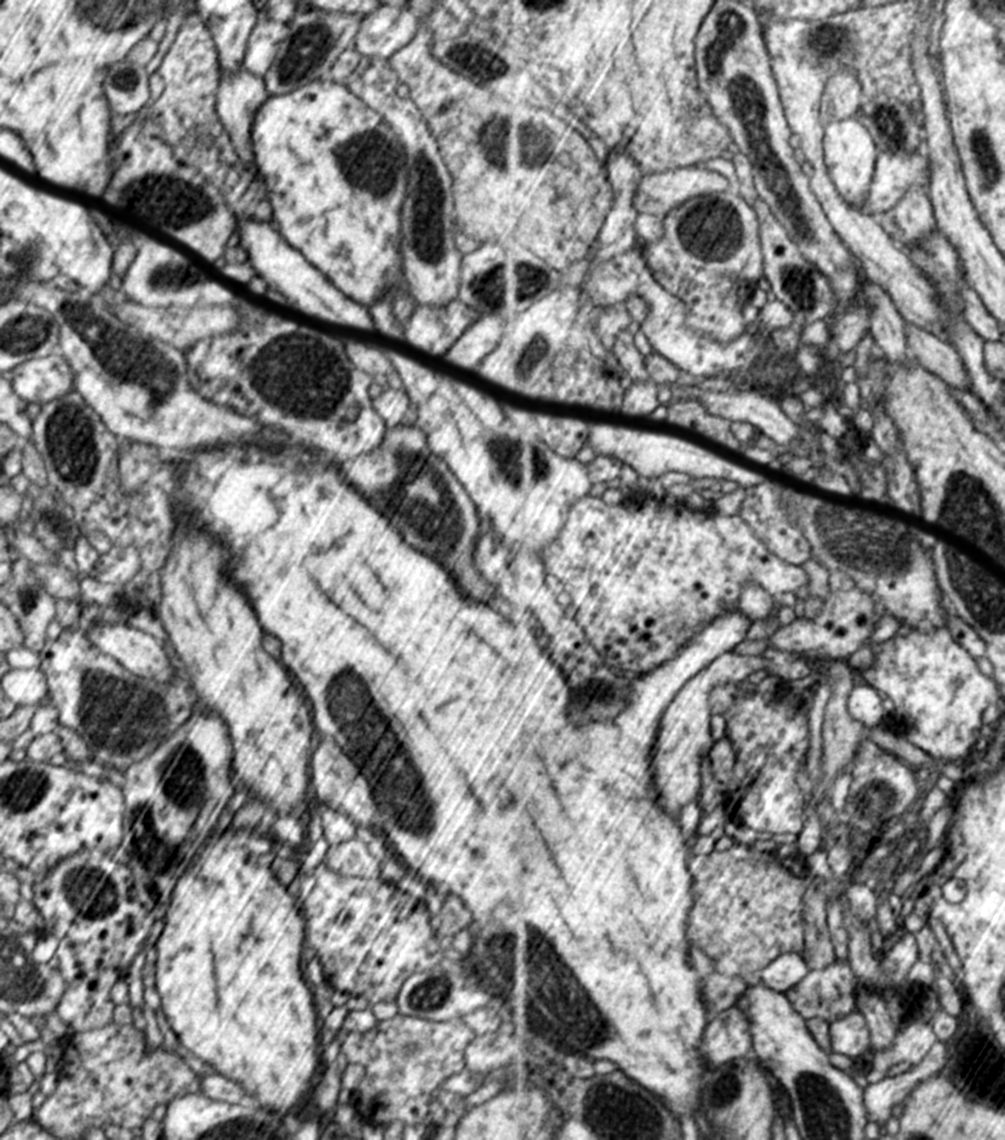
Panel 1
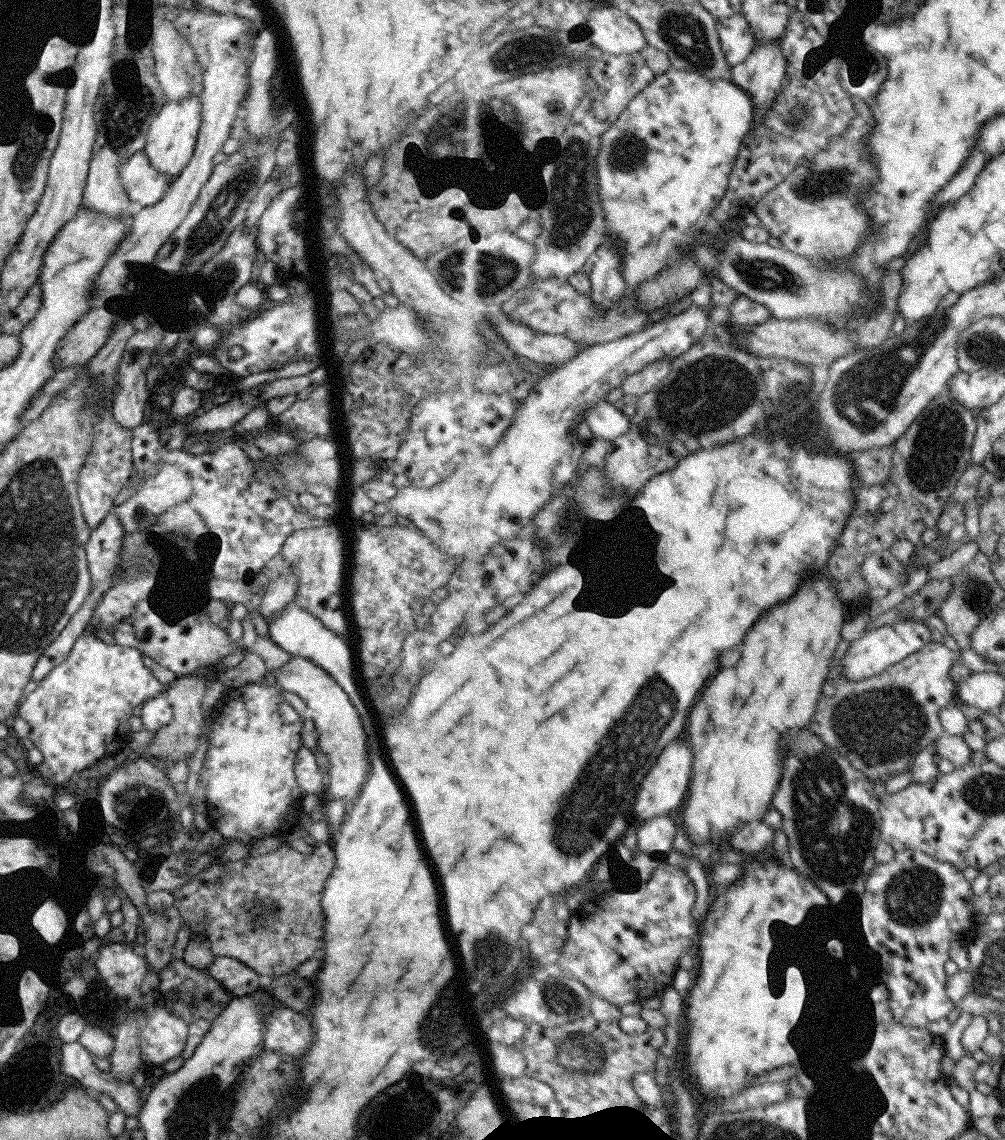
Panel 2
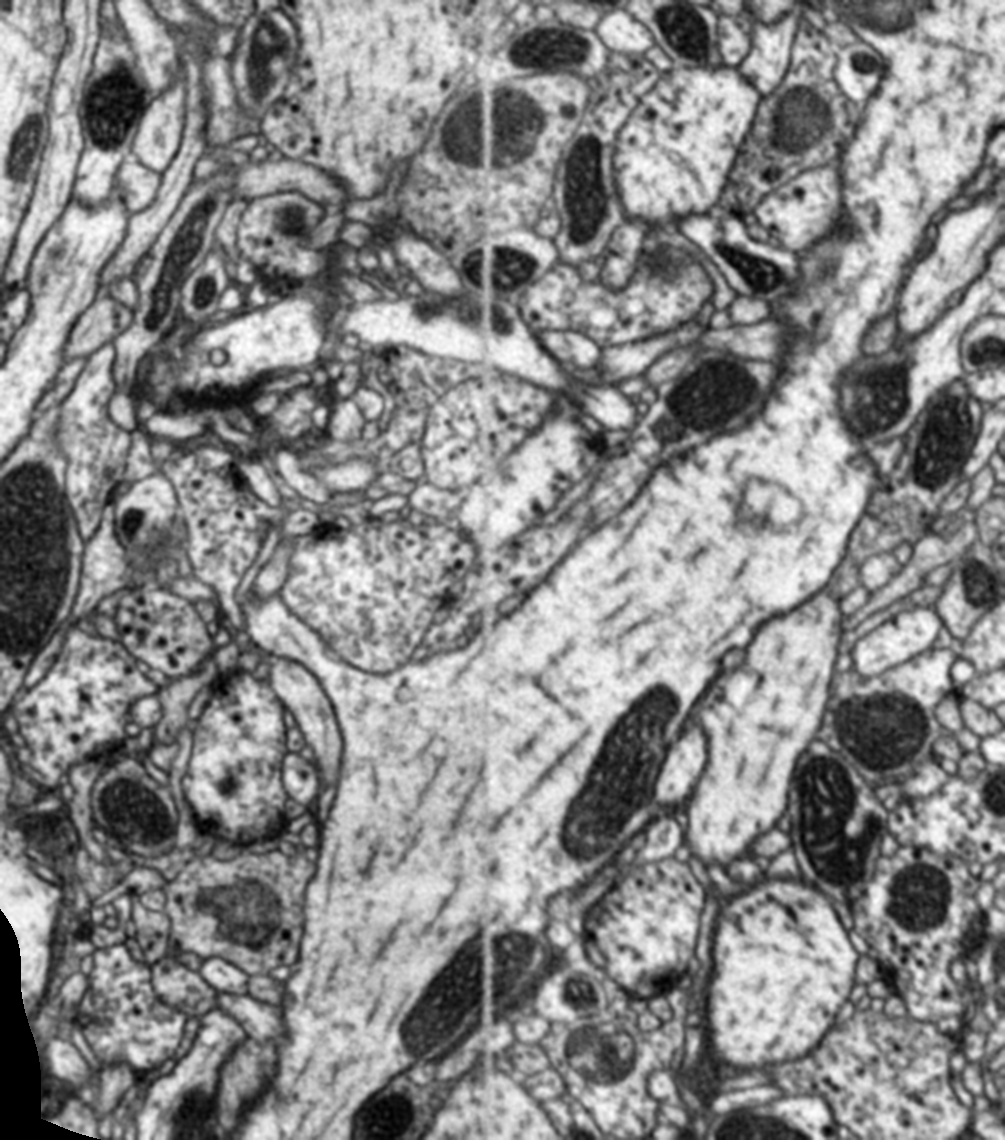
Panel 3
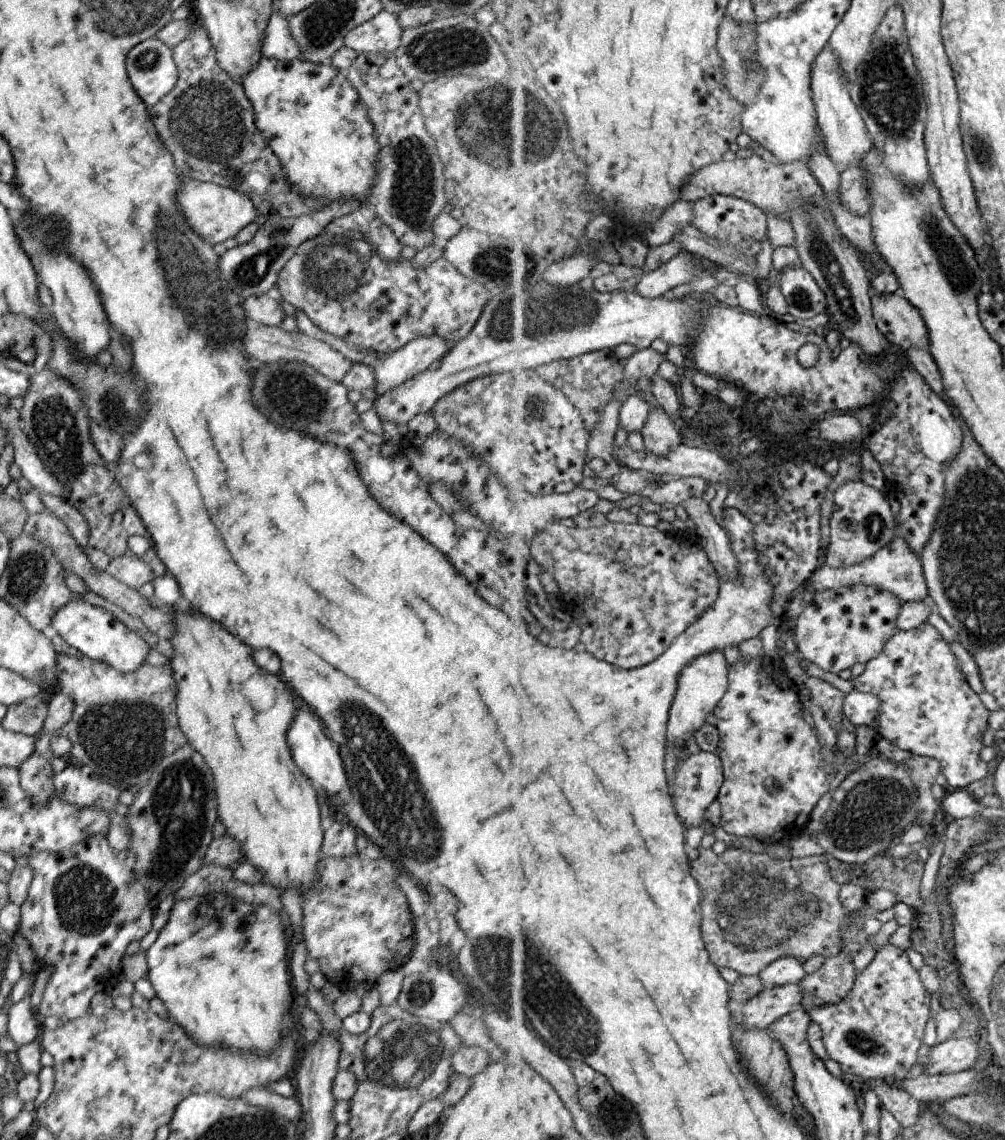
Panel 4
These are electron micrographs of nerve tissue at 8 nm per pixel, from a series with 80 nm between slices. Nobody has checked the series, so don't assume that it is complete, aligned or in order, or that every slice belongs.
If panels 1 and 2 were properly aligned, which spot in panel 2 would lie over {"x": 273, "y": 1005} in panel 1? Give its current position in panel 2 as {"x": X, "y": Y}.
{"x": 721, "y": 1009}

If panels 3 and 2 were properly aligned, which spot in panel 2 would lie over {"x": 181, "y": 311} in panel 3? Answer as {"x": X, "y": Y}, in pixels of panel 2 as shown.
{"x": 196, "y": 308}

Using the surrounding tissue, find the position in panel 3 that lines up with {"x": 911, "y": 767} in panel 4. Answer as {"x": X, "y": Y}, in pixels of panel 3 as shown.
{"x": 93, "y": 767}

